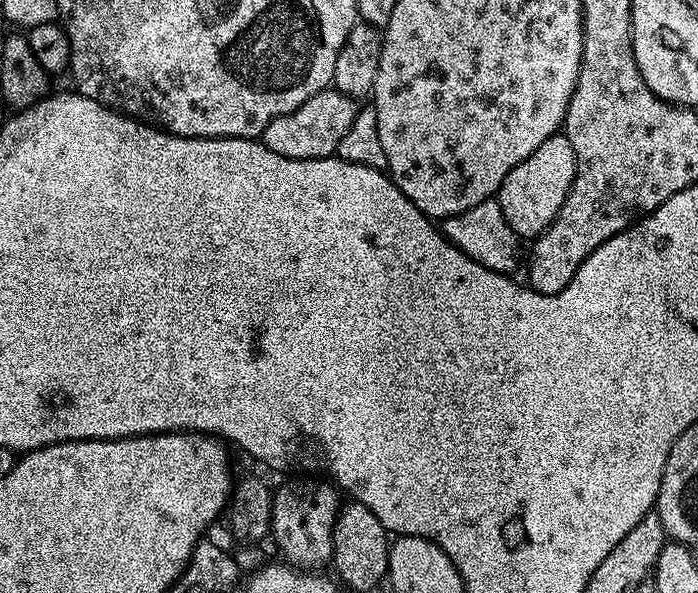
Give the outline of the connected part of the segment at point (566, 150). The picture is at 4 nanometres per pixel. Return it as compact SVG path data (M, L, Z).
M563 134L546 138L530 158L518 162L518 166L506 174L500 187L498 201L510 229L520 238L535 238L547 232L558 210L562 210L562 202L566 202L566 194L570 194L575 177L576 155L570 138Z

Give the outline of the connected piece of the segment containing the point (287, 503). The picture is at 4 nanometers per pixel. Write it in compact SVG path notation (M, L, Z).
M288 480L273 491L270 536L276 539L276 548L284 555L281 557L294 568L320 570L332 559L332 535L342 499L341 493L324 480Z

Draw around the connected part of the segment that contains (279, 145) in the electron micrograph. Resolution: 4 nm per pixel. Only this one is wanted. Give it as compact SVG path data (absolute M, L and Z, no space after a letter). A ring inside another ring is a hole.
M329 86L306 98L306 102L298 106L298 110L274 118L274 122L266 126L262 142L267 148L274 150L274 154L291 160L321 160L334 156L338 142L342 142L346 130L354 126L357 111L357 101Z

